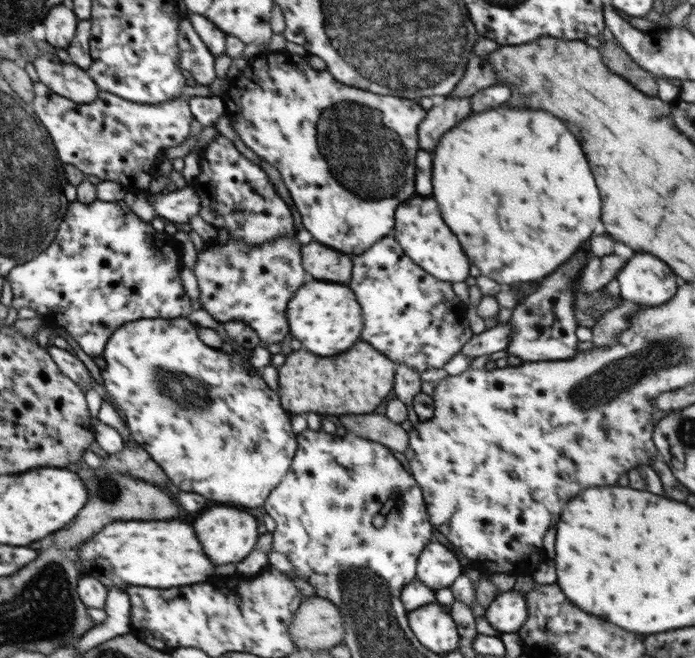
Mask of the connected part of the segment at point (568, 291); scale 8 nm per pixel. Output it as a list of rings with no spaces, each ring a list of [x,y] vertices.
[[[588,248],[582,250],[582,258],[574,254],[566,264],[560,264],[550,276],[546,275],[536,291],[520,300],[513,309],[510,323],[514,334],[510,336],[509,355],[520,357],[525,361],[570,360],[580,352],[576,337],[576,315],[574,315],[574,291],[572,282],[584,266],[584,260],[593,256]]]

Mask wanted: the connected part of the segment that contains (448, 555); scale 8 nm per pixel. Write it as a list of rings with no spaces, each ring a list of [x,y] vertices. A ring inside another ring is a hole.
[[[433,538],[417,560],[416,578],[435,592],[451,587],[463,568],[456,553]]]

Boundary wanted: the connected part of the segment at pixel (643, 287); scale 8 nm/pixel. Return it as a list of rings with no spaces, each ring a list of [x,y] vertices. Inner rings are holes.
[[[635,251],[616,275],[621,297],[631,303],[657,307],[676,294],[676,273],[648,252]]]

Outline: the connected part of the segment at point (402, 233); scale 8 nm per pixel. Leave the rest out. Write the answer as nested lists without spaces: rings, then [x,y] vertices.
[[[416,194],[396,208],[395,216],[395,225],[392,230],[393,238],[414,263],[438,280],[455,283],[465,281],[468,278],[470,262],[468,262],[466,254],[462,252],[456,236],[442,222],[438,206],[432,198],[424,198],[424,196]]]

